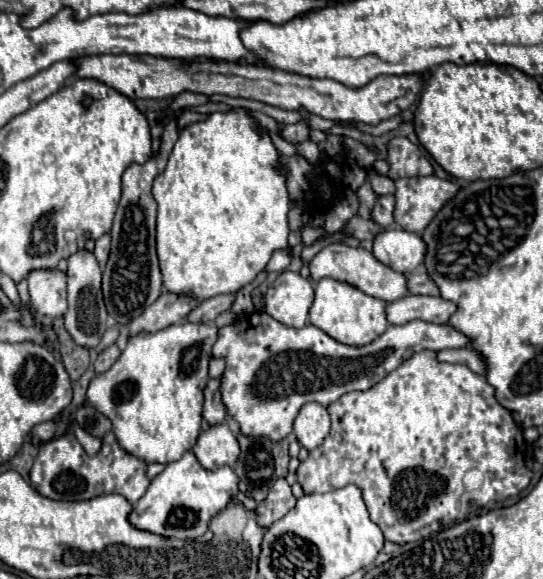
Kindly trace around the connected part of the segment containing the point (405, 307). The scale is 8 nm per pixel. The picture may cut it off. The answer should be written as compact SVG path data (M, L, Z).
M408 294L386 304L386 318L390 324L408 324L412 320L444 324L454 312L456 304L442 300L440 296Z

